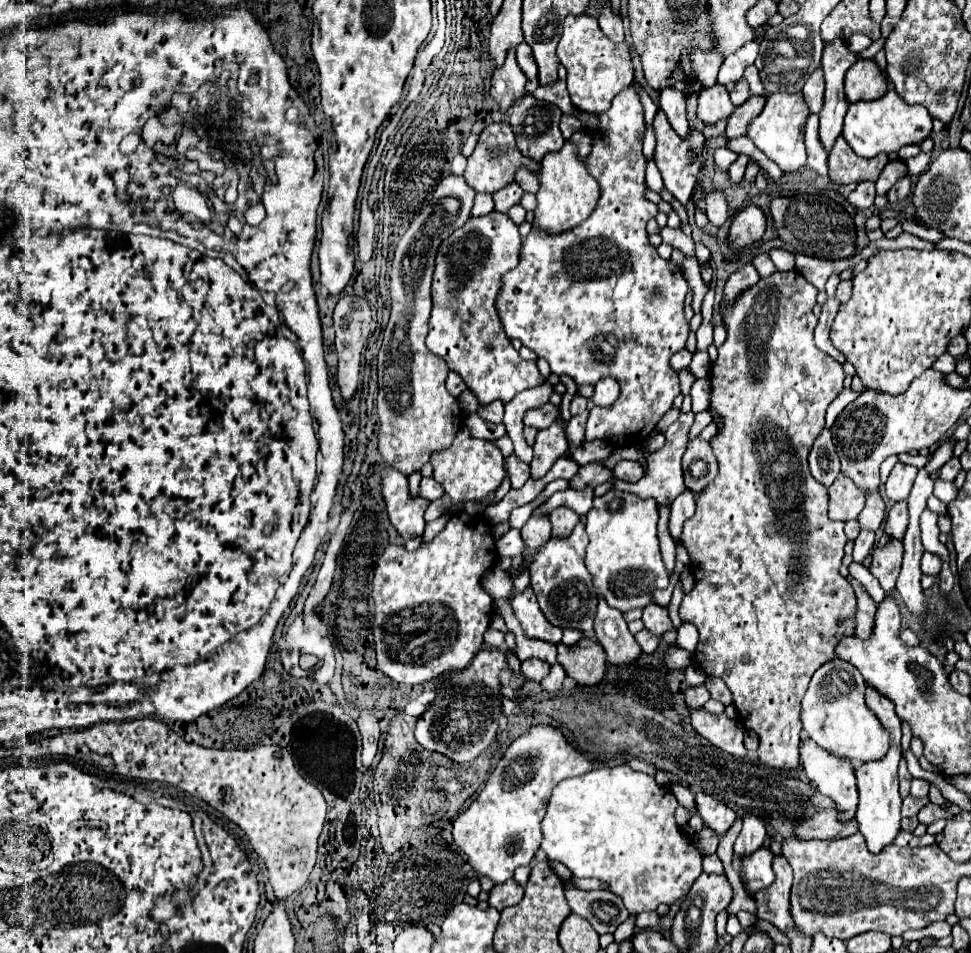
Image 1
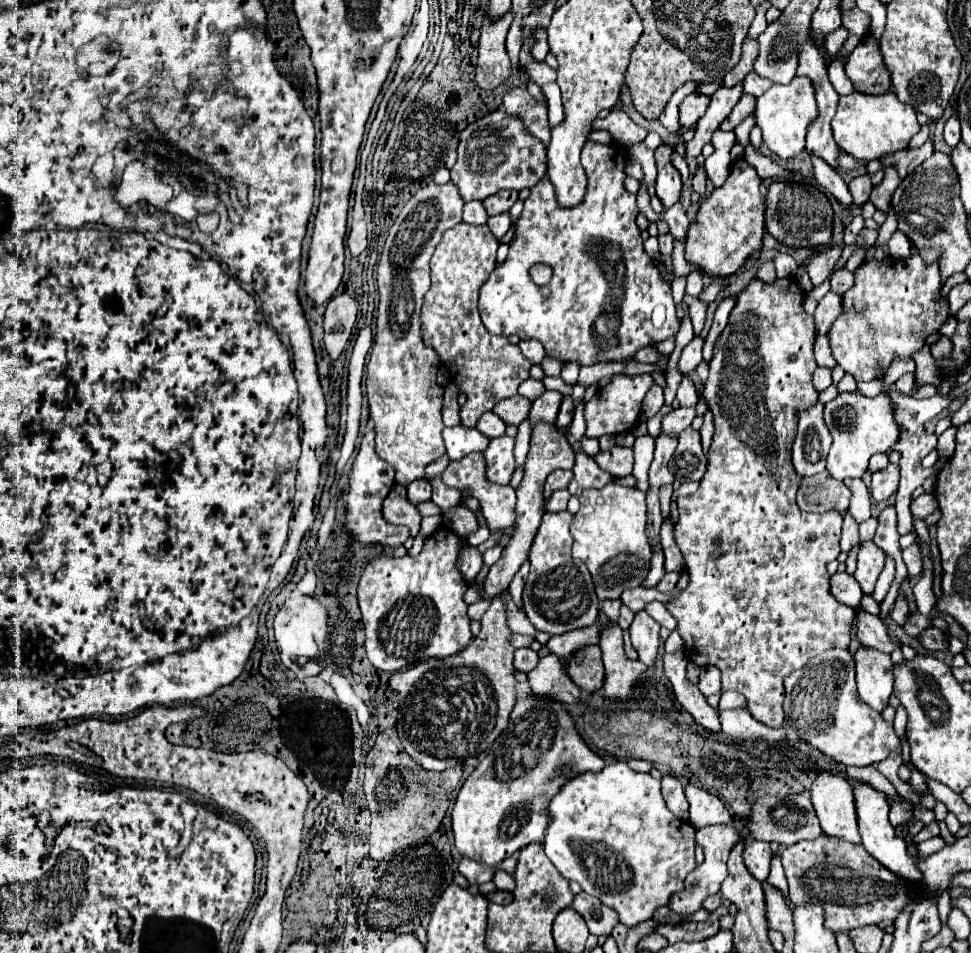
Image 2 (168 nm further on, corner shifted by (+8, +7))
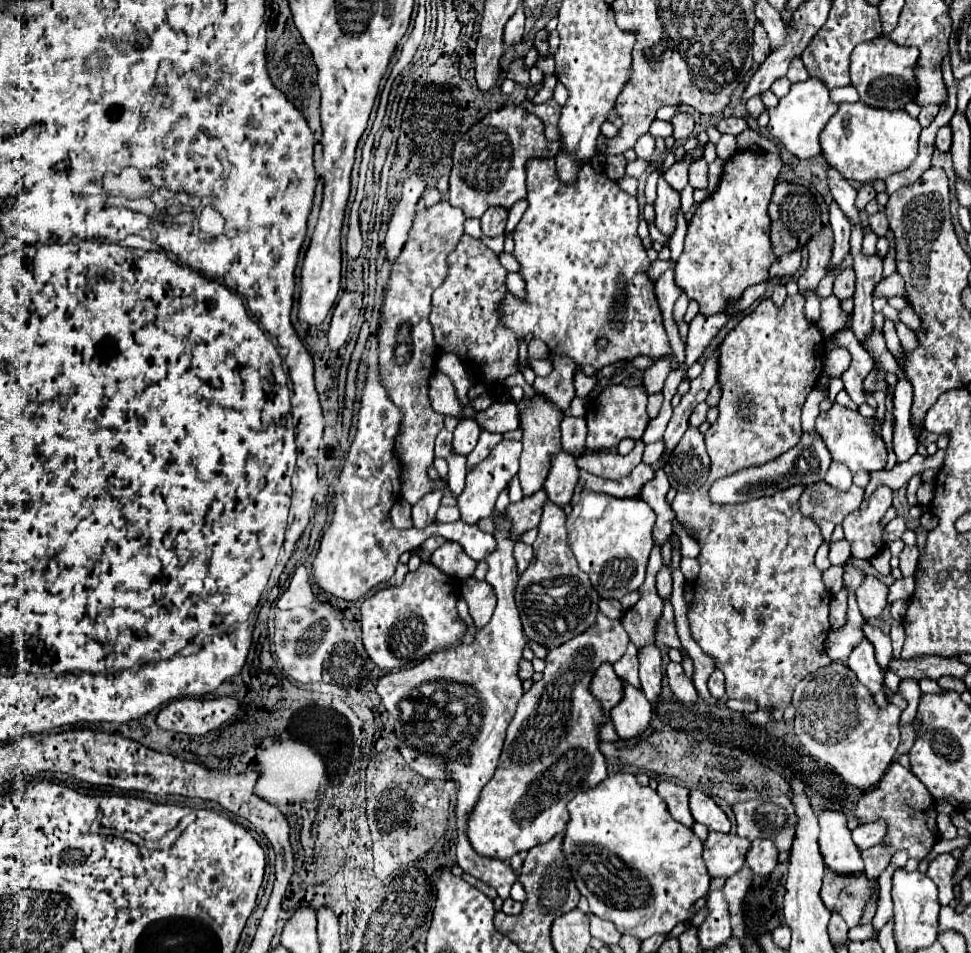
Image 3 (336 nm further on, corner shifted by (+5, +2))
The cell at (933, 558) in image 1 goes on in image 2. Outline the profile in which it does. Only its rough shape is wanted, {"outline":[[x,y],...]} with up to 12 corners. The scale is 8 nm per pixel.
{"outline":[[917,545],[903,551],[909,577],[921,575],[921,555]]}

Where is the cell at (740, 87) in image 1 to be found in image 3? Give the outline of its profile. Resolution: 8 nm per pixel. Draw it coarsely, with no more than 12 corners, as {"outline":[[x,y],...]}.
{"outline":[[764,26],[754,28],[754,64],[762,64],[770,54]]}

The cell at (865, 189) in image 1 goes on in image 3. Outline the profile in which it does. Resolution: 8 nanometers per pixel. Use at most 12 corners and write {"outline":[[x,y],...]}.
{"outline":[[862,184],[856,196],[858,210],[876,198],[872,184]]}

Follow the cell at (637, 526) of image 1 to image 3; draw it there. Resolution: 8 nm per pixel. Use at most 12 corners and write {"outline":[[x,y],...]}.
{"outline":[[584,490],[568,546],[600,598],[644,582],[656,514]]}

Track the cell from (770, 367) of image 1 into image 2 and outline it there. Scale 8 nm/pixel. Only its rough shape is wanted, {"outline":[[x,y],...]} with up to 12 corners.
{"outline":[[793,279],[739,295],[677,499],[687,659],[783,723],[783,679],[847,649],[843,517],[805,513],[815,405]]}

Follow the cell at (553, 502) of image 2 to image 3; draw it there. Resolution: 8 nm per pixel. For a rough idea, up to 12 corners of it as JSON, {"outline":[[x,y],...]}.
{"outline":[[566,452],[552,458],[544,488],[564,508],[578,482],[576,460]]}

